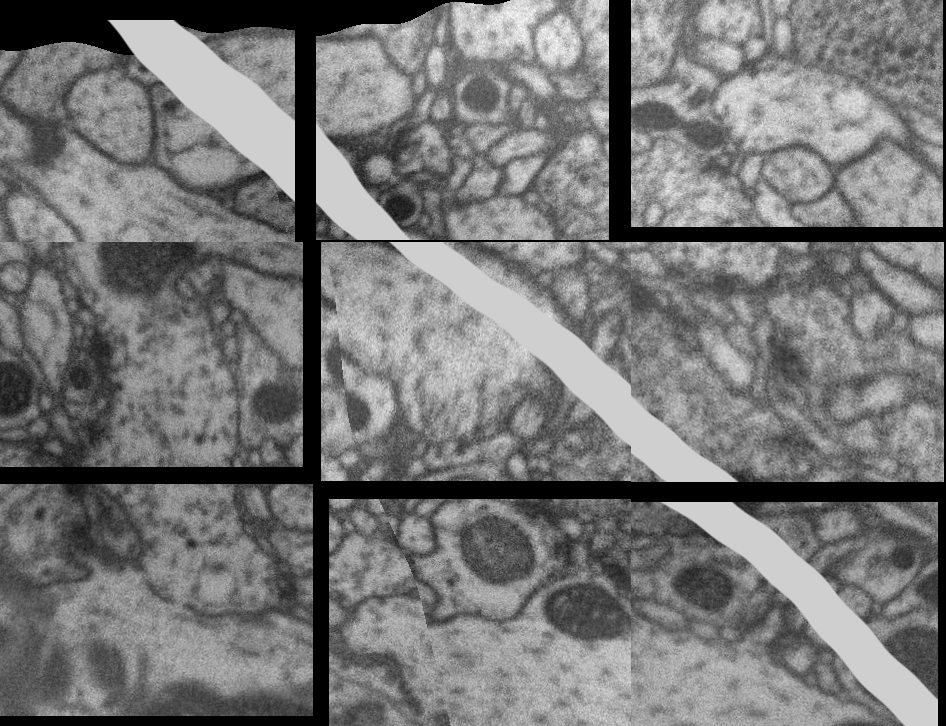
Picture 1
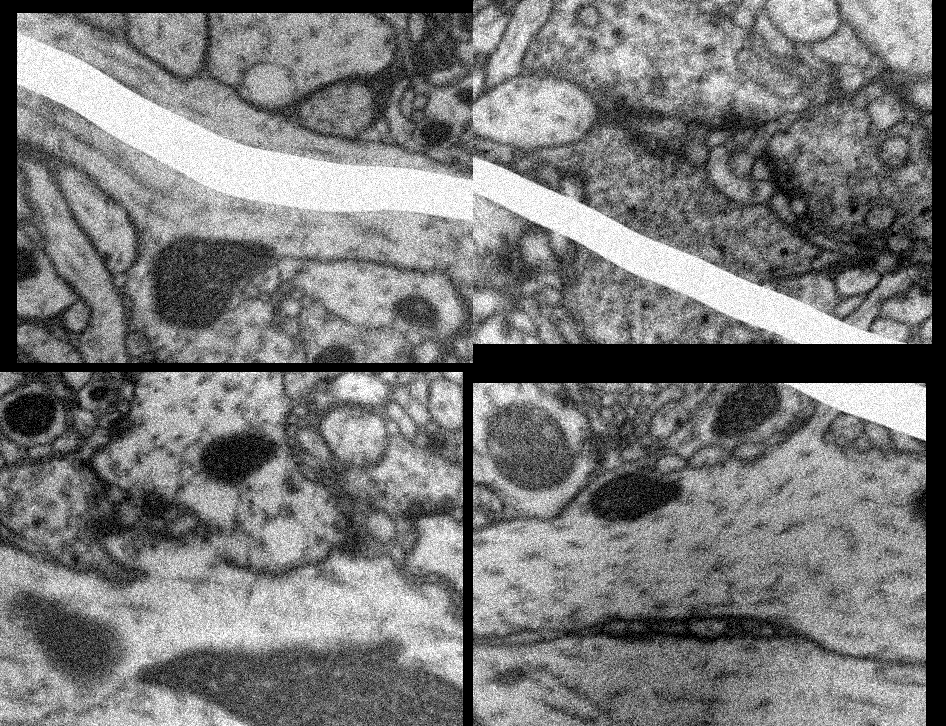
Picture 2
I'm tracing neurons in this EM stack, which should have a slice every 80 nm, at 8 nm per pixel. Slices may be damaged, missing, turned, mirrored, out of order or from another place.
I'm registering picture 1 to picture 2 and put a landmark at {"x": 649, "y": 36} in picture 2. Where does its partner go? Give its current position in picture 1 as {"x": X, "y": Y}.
{"x": 652, "y": 180}

